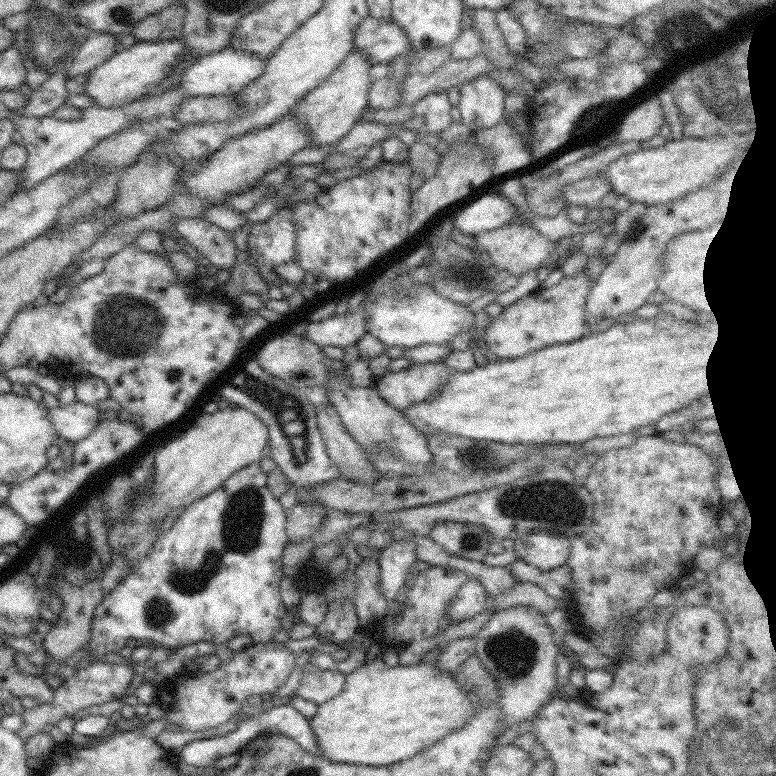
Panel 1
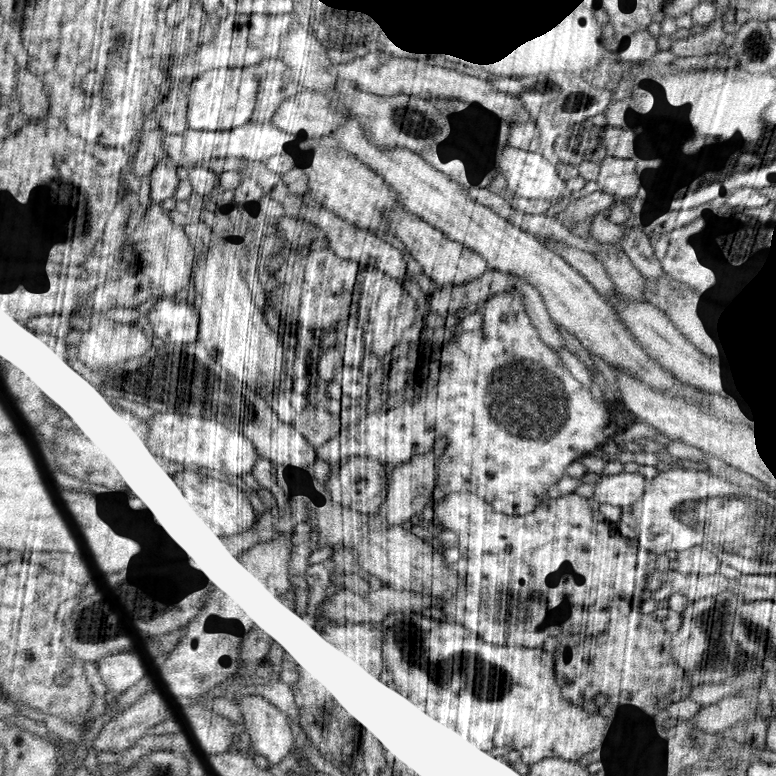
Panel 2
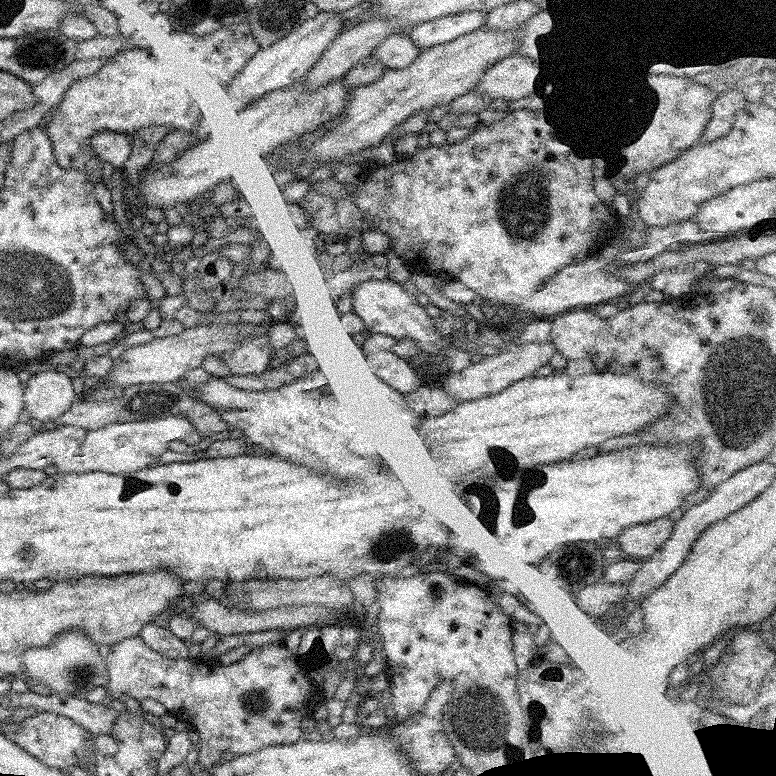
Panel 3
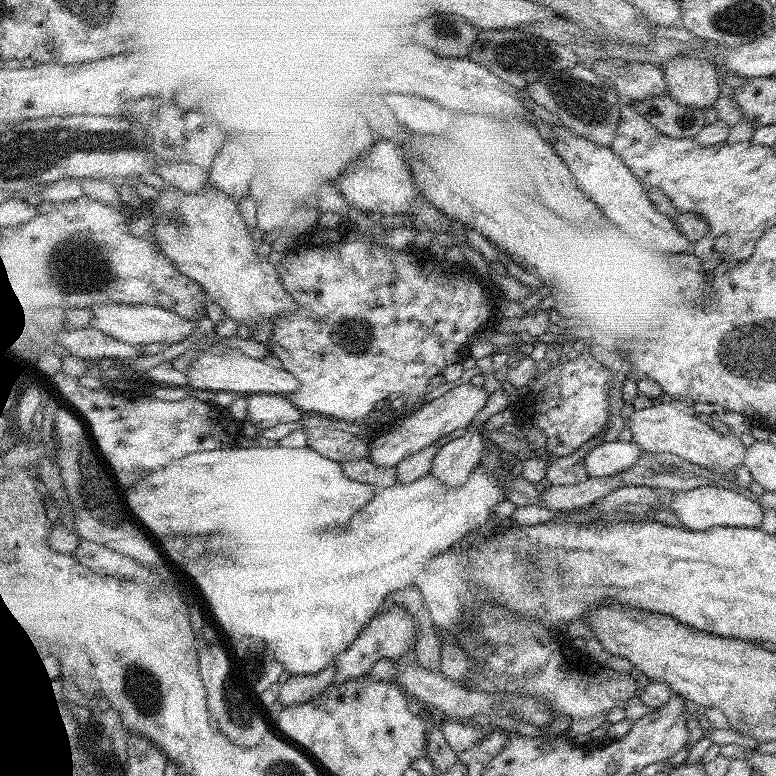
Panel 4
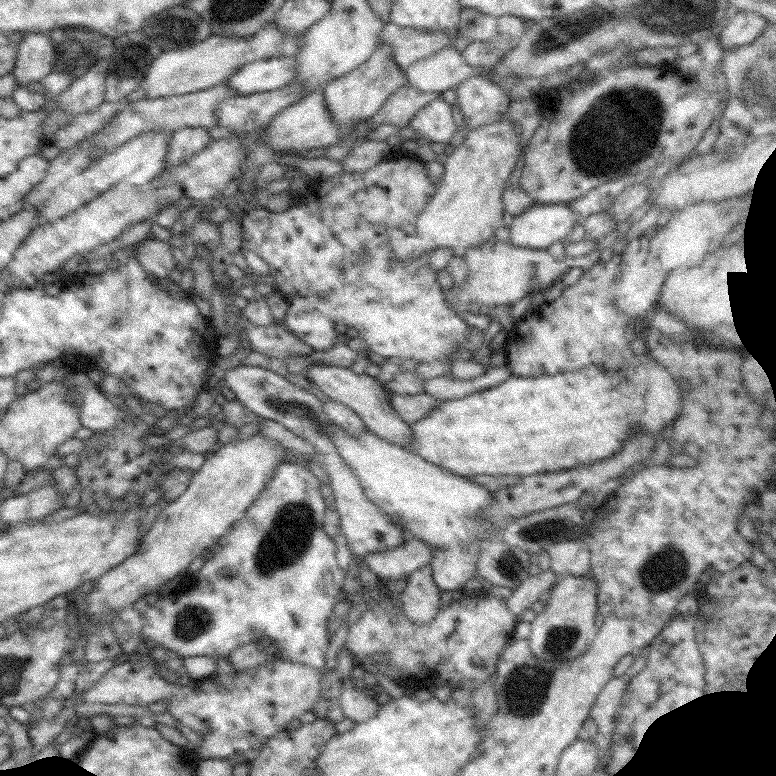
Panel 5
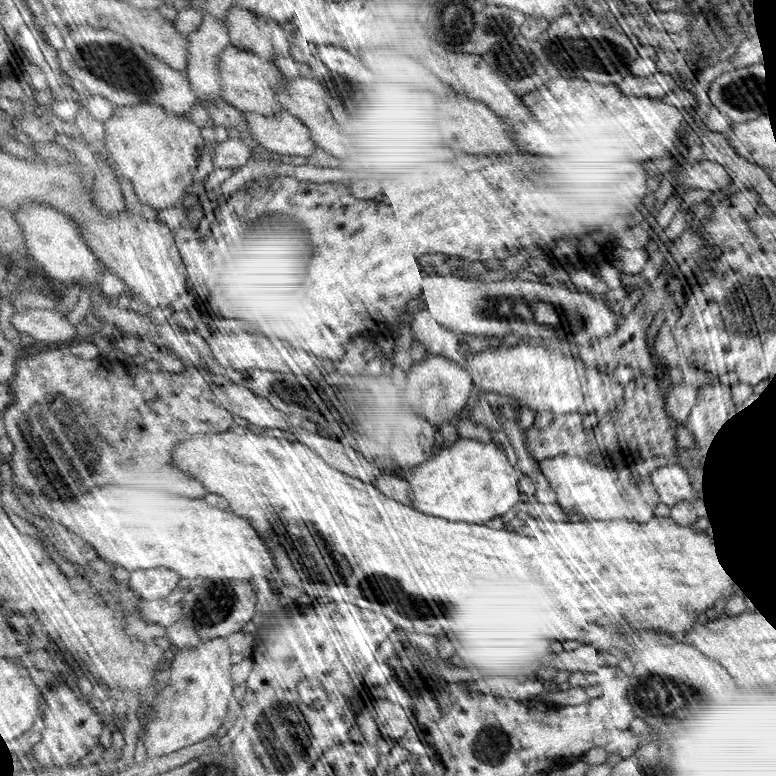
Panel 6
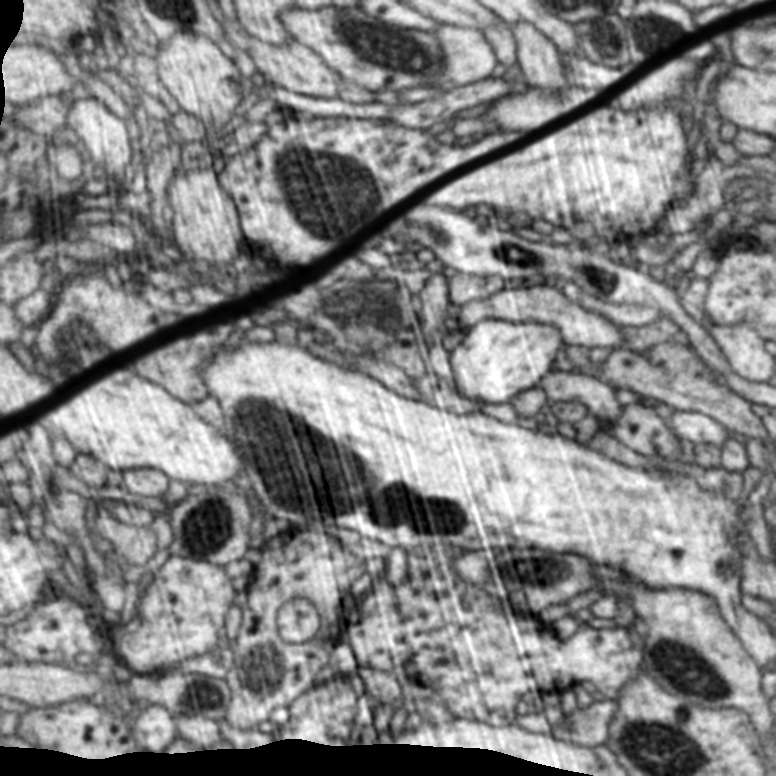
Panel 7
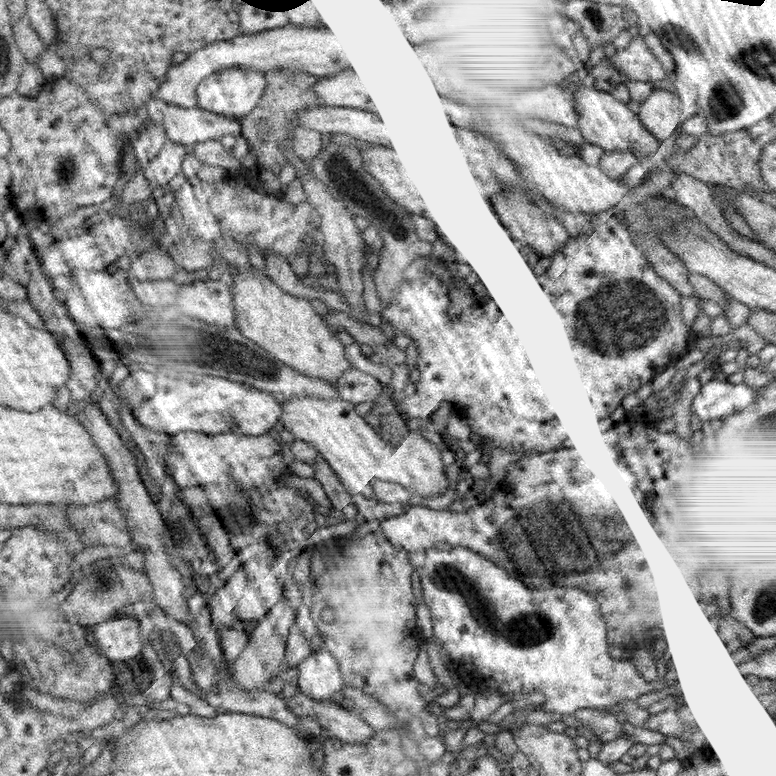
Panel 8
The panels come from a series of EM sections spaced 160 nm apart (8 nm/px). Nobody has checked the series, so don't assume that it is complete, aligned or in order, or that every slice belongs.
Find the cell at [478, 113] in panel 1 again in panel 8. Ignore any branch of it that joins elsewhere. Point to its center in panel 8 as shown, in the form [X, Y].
[162, 170]

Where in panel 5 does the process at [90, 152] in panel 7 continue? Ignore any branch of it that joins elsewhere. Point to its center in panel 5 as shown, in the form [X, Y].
[538, 227]

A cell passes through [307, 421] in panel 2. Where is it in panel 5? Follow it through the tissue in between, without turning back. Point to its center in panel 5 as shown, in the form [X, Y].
[321, 241]

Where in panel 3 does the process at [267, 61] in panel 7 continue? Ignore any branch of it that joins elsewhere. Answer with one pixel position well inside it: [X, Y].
[513, 78]

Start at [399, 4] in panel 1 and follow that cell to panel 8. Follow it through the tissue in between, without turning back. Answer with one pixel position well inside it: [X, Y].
[234, 92]

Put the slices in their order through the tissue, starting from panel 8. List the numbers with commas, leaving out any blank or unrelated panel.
8, 2, 1, 5, 4, 3, 6, 7

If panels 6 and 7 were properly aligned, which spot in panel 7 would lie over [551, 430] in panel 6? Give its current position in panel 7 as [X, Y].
[590, 358]

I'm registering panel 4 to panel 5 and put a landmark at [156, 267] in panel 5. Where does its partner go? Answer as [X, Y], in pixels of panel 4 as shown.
[557, 330]

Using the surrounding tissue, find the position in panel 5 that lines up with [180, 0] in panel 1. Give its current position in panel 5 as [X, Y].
[198, 4]

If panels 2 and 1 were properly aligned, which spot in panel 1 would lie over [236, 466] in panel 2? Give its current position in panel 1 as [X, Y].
[401, 345]

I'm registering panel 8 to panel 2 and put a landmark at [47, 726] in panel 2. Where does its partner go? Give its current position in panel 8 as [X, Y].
[58, 689]

